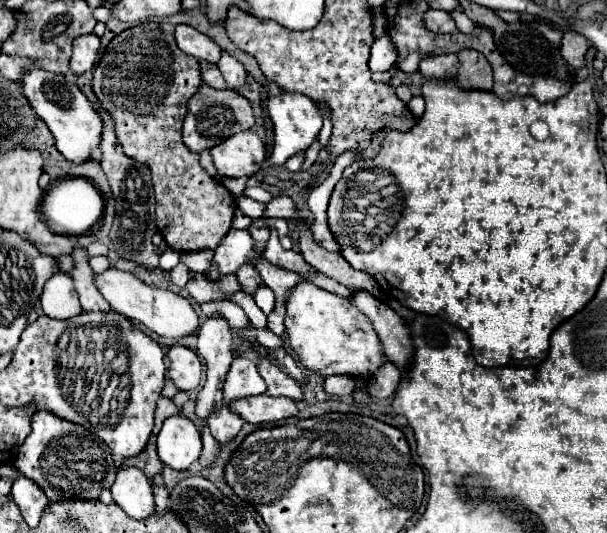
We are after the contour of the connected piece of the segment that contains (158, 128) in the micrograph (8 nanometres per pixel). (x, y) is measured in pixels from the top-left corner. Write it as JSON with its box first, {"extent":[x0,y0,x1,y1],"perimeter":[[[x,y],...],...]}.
{"extent":[91,22,237,252],"perimeter":[[[145,22],[117,34],[97,62],[93,70],[91,86],[101,108],[109,112],[109,116],[113,116],[115,134],[123,152],[129,158],[149,166],[151,170],[155,202],[157,202],[155,224],[163,234],[163,240],[175,252],[193,252],[193,250],[217,248],[217,244],[221,244],[221,238],[231,230],[237,204],[231,192],[201,168],[199,154],[185,148],[181,126],[187,114],[187,102],[201,86],[201,72],[199,72],[199,60],[177,48],[173,30],[175,30],[173,24]]]}

